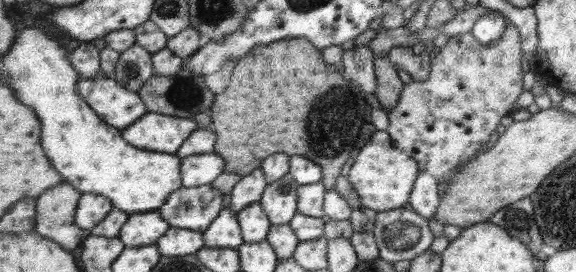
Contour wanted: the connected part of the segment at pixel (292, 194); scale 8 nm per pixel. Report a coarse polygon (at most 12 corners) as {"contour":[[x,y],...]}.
{"contour":[[289,174],[268,184],[259,200],[272,225],[299,213],[299,186]]}

